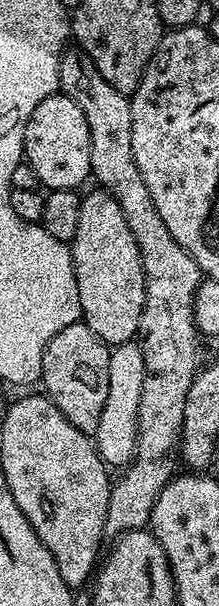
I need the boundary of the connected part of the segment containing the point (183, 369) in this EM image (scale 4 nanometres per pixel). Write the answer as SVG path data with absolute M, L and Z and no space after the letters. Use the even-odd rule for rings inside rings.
M79 46L66 47L61 53L59 62L60 91L70 96L83 110L83 118L87 118L87 130L91 134L91 166L92 179L98 180L100 187L119 202L123 210L123 218L127 218L127 226L131 226L131 234L135 234L135 242L139 246L139 254L145 271L145 305L139 322L136 339L143 350L143 394L139 394L137 407L137 445L133 458L125 465L121 476L112 481L107 502L107 518L105 519L105 540L112 542L118 536L128 532L139 532L149 528L149 519L155 510L155 502L161 491L168 486L175 475L173 467L179 464L178 448L182 441L183 406L187 406L187 390L199 371L202 363L200 352L202 337L199 335L193 317L193 296L197 293L203 273L201 267L171 238L171 230L159 218L159 210L155 210L155 202L151 202L151 190L147 190L147 182L143 182L143 174L139 174L139 166L135 166L135 150L131 150L131 106L130 97L126 93L115 90L99 70L95 70L95 62Z

